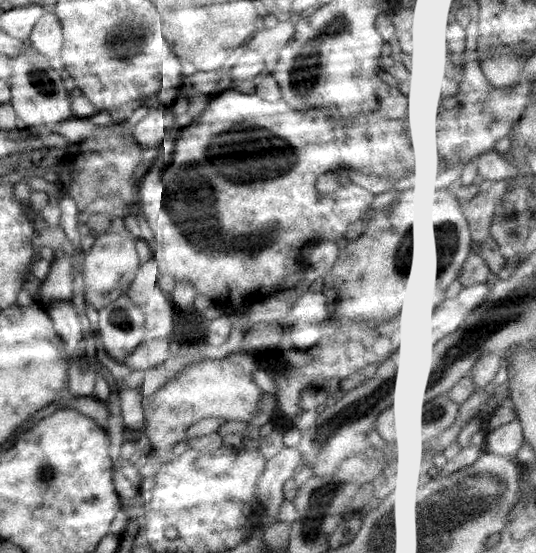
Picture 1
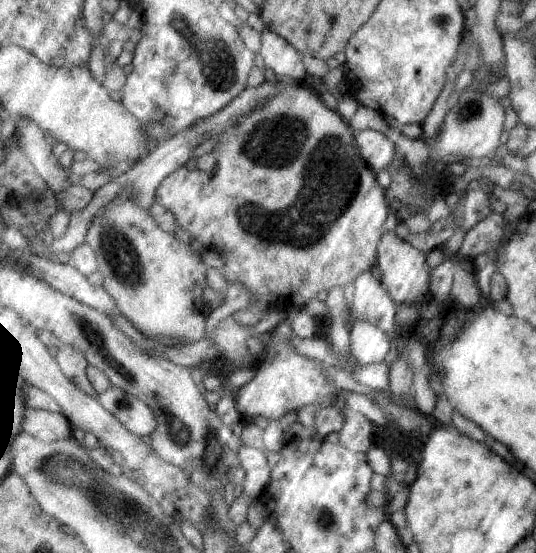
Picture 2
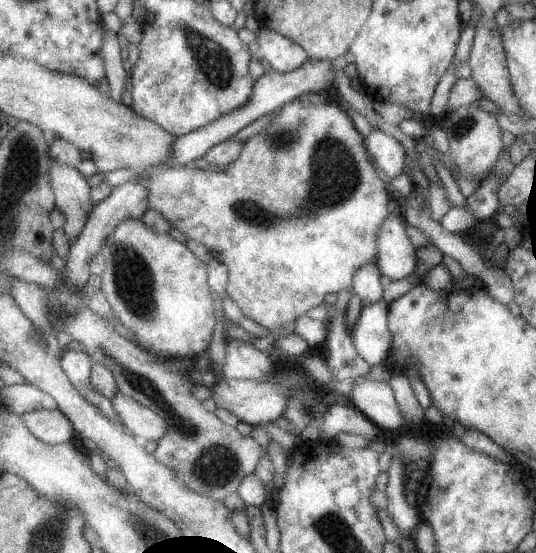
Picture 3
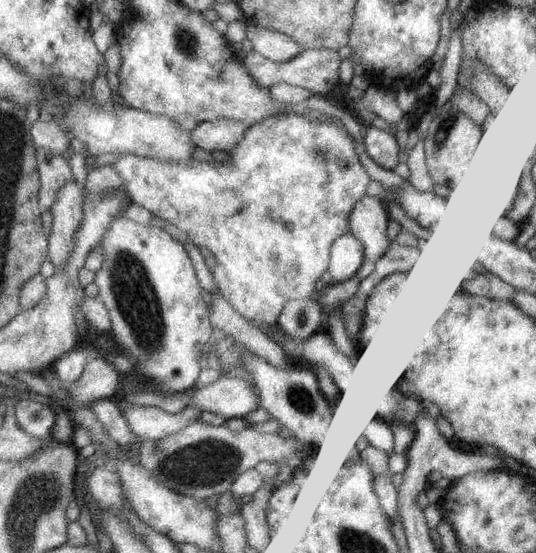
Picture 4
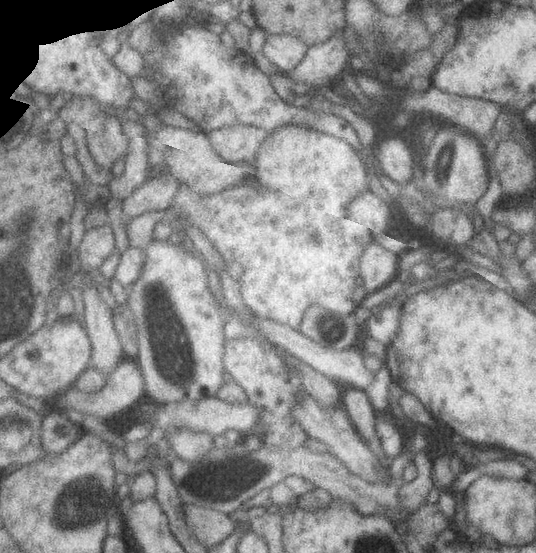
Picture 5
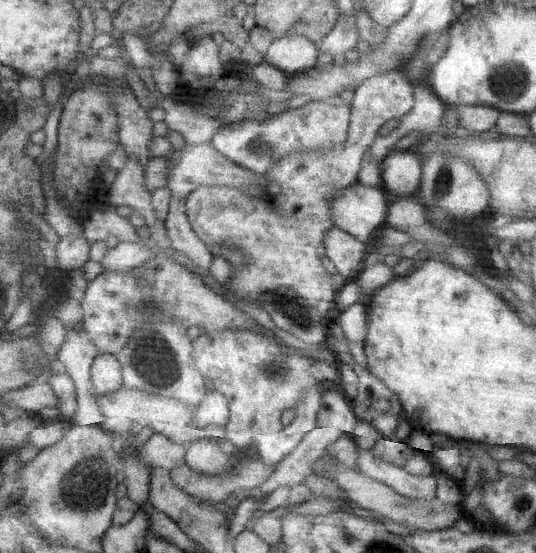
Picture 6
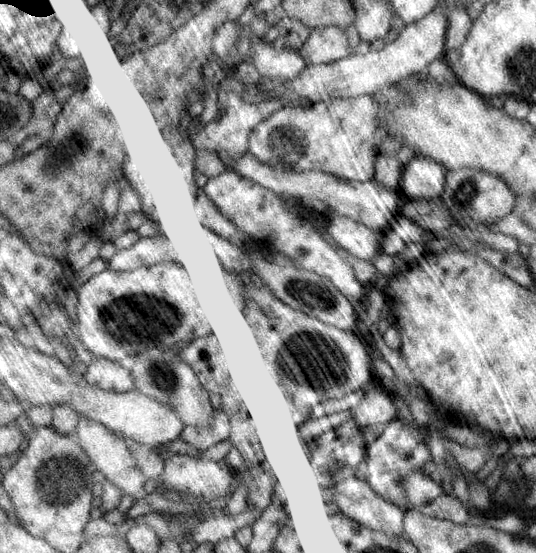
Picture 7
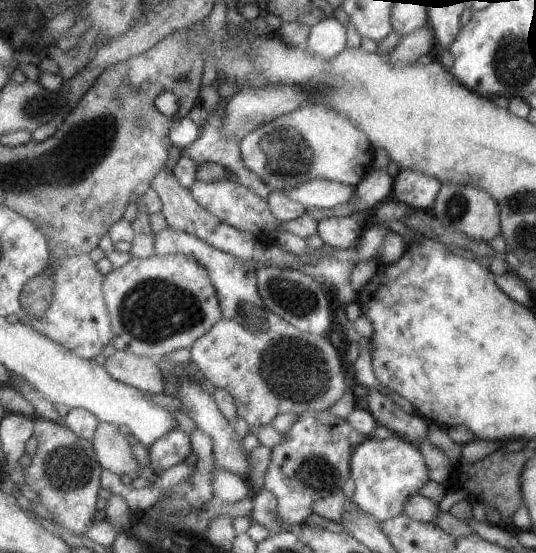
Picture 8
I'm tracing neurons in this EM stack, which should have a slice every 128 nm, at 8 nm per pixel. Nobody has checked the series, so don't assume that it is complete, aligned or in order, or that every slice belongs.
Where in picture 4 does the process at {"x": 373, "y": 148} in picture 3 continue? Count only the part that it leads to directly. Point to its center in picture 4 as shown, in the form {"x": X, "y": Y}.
{"x": 381, "y": 145}

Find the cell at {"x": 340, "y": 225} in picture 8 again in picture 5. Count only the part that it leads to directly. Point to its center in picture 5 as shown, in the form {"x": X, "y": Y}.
{"x": 378, "y": 268}

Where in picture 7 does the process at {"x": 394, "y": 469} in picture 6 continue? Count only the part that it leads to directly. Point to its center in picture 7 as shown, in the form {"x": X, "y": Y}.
{"x": 420, "y": 490}

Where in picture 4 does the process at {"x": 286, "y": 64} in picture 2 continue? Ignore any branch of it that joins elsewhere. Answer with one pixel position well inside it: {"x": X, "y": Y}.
{"x": 277, "y": 47}

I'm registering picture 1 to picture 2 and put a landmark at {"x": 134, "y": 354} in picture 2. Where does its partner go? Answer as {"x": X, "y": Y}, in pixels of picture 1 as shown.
{"x": 388, "y": 366}

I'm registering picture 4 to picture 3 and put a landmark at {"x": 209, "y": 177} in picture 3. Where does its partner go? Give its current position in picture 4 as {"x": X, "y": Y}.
{"x": 190, "y": 165}

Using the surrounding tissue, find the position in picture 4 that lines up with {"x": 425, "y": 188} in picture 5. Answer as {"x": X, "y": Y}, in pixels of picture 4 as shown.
{"x": 418, "y": 181}

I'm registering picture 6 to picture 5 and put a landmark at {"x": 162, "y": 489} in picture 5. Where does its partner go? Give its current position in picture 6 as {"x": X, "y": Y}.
{"x": 163, "y": 484}

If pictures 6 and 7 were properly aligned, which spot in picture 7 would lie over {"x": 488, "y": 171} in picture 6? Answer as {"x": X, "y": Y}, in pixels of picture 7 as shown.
{"x": 511, "y": 166}

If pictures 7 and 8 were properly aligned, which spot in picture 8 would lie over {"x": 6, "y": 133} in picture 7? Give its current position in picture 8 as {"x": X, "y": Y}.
{"x": 22, "y": 126}

